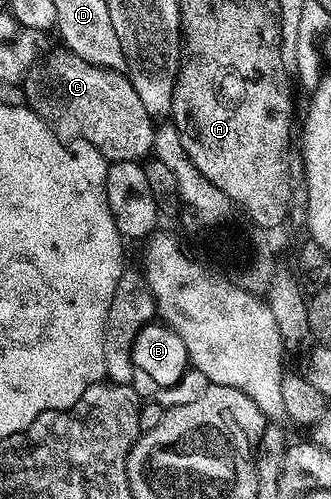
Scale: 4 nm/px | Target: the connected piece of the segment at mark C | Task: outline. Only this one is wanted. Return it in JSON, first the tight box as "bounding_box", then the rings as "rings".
{"bounding_box":[24,54,156,163],"rings":[[[61,54],[52,56],[47,67],[39,66],[26,76],[24,90],[27,104],[59,136],[91,143],[110,163],[145,160],[154,150],[156,123],[148,109],[144,109],[129,78],[117,71],[92,65],[75,55]]]}

